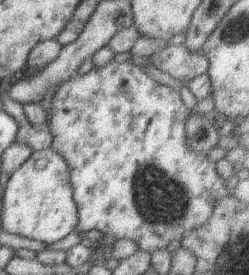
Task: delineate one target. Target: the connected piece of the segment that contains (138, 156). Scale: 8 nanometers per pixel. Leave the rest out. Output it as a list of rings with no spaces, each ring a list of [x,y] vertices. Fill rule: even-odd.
[[[111,60],[105,66],[94,66],[83,76],[75,74],[57,89],[47,127],[53,135],[51,147],[70,166],[79,217],[75,231],[83,239],[89,230],[99,230],[102,236],[134,240],[150,254],[159,248],[173,256],[183,248],[179,245],[183,236],[209,220],[215,201],[230,195],[227,182],[215,171],[215,164],[205,153],[189,146],[186,120],[191,110],[183,104],[179,93],[147,76],[131,60]]]

